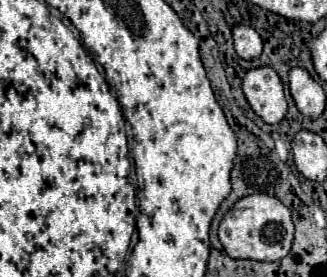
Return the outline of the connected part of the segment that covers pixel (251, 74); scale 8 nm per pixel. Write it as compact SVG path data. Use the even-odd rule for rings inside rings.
M256 67L244 75L244 95L254 113L264 123L280 123L288 111L284 87L278 73L270 67Z

